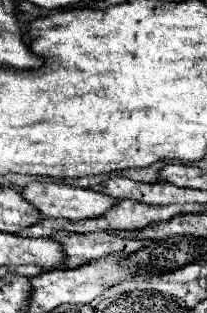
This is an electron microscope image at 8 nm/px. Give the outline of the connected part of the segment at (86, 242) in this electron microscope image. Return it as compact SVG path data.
M57 231L53 239L61 241L63 251L67 255L63 267L81 267L109 253L135 253L147 245L141 239L125 239L107 231L97 231L97 233Z

